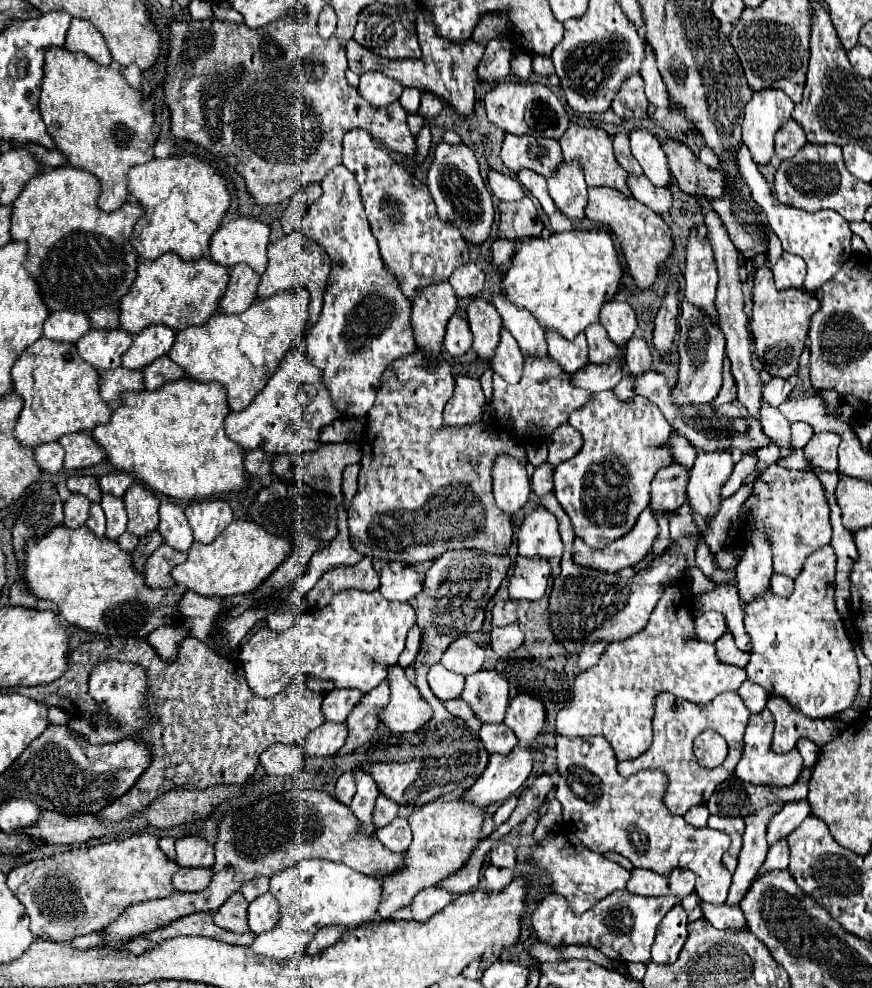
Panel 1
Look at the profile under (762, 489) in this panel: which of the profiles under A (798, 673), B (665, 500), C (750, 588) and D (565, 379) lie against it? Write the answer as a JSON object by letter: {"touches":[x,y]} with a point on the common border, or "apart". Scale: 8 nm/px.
{"A":{"touches":[807,556]},"B":"apart","C":{"touches":[769,543]},"D":"apart"}

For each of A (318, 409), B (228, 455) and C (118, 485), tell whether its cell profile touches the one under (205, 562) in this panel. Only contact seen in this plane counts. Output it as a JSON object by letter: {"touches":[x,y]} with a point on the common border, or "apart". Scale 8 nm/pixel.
{"A":"apart","B":"apart","C":"apart"}

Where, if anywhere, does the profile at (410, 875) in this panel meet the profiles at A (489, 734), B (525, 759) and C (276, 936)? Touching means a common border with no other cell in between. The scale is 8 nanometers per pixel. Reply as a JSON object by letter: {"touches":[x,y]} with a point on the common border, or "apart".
{"A":"apart","B":{"touches":[472,802]},"C":{"touches":[380,898]}}

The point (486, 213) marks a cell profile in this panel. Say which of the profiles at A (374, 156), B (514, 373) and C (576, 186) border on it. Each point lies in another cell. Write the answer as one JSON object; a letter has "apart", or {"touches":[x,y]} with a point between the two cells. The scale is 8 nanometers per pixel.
{"A":{"touches":[442,219]},"B":"apart","C":"apart"}

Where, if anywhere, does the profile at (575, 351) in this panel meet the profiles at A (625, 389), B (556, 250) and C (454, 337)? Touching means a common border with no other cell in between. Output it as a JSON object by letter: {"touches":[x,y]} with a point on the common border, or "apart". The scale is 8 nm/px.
{"A":"apart","B":{"touches":[562,335]},"C":"apart"}

